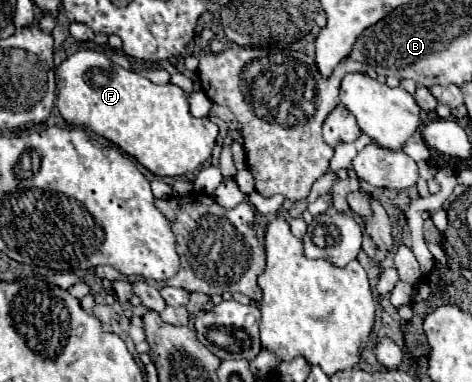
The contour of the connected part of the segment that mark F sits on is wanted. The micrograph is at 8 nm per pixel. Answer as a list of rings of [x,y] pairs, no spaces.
[[[78,50],[56,72],[56,106],[72,126],[82,126],[134,156],[156,176],[184,176],[200,168],[212,152],[218,126],[208,118],[194,118],[182,88],[158,86],[148,78],[128,72],[98,50]]]

